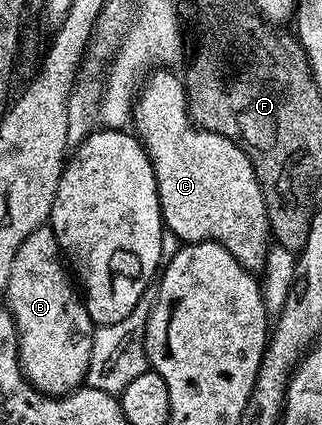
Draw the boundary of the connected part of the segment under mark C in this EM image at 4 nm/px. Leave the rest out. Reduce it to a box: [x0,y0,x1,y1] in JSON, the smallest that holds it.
[131,69,271,271]

